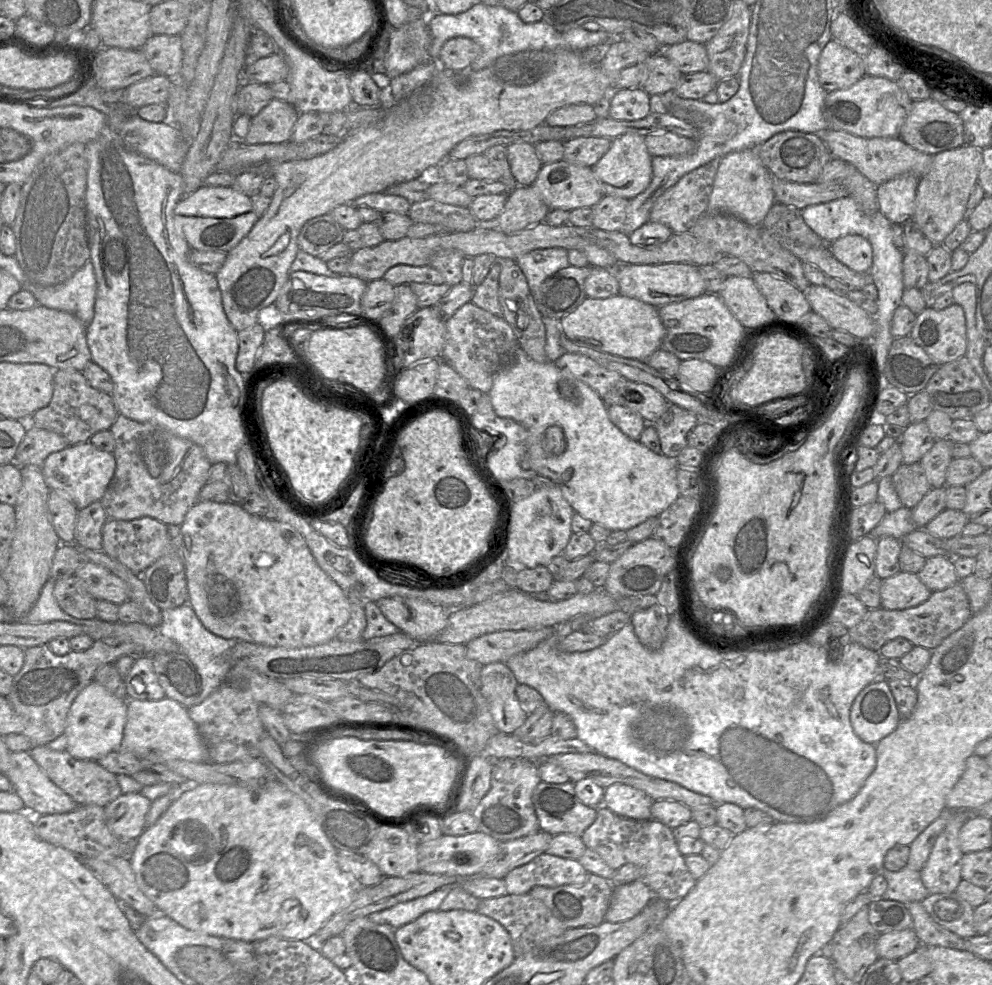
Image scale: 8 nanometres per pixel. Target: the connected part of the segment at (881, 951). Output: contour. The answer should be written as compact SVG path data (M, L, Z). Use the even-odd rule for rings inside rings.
M913 929L881 934L876 942L879 958L897 961L922 945Z

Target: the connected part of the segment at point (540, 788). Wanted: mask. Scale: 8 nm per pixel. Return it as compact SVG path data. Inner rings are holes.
M541 781L532 794L541 831L581 836L595 821L597 808L588 807L577 797L571 781L555 784Z

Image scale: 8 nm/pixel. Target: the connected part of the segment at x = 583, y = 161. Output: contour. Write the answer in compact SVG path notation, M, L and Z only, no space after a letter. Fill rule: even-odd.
M580 137L564 142L563 160L579 165L594 167L609 151L612 140L606 137Z

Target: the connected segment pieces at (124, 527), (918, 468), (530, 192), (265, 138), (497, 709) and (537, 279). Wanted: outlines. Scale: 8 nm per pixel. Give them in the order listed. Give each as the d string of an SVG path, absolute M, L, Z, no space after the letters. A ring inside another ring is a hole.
M152 517L134 520L108 519L102 528L103 551L120 562L135 575L142 573L160 557L168 553L168 525Z
M919 462L902 463L891 477L902 505L909 509L915 507L931 489L924 469Z
M518 185L509 192L504 210L495 219L493 227L512 234L544 222L549 212L549 207L532 186Z
M272 99L256 116L252 117L247 136L243 140L247 144L285 143L291 140L295 124L300 112L292 104Z
M503 662L486 664L481 670L480 681L481 693L487 701L495 726L500 733L512 734L528 716L517 699L515 689L518 682L513 672Z
M554 247L532 250L517 259L532 295L540 285L559 270L568 267L568 250Z

